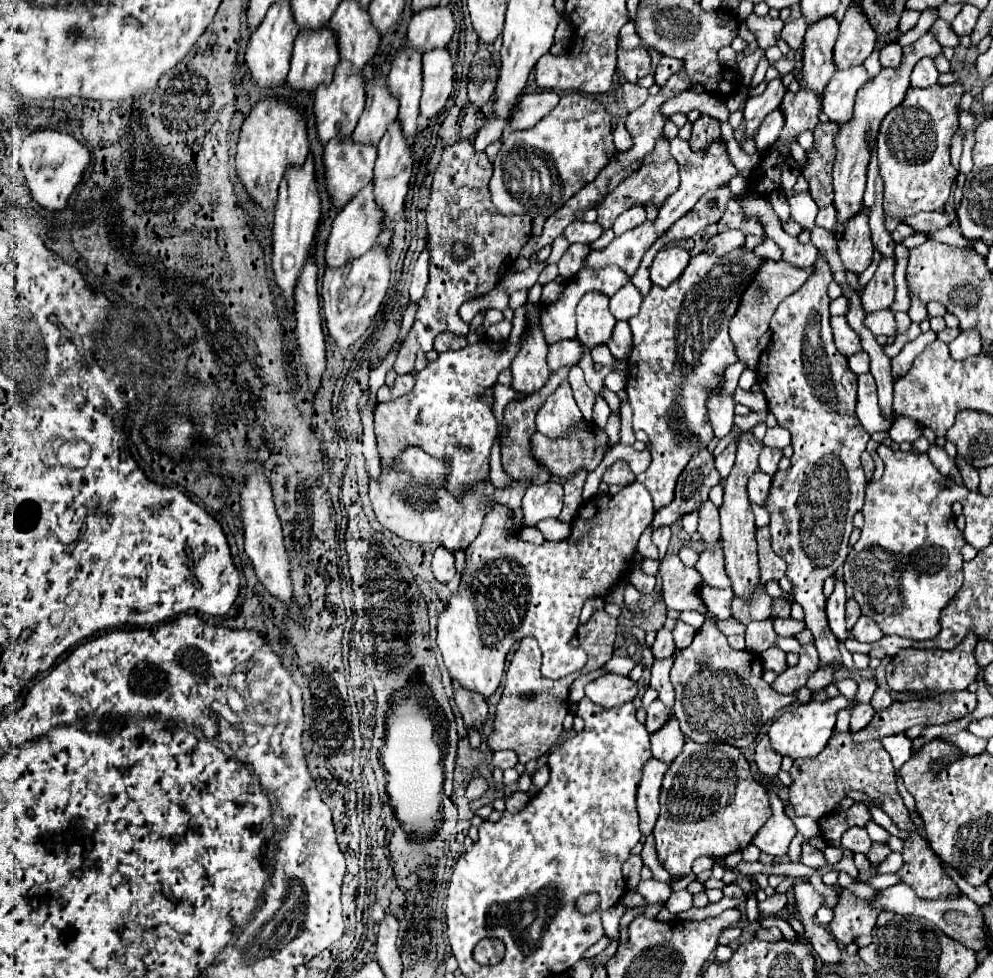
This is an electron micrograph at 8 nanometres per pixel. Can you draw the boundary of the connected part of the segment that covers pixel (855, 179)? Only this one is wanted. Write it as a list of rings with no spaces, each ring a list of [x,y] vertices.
[[[931,34],[921,36],[917,42],[903,48],[903,58],[897,68],[881,68],[881,72],[873,78],[869,78],[863,88],[857,92],[855,112],[849,122],[837,124],[837,136],[833,140],[835,144],[835,164],[833,164],[833,186],[835,186],[835,208],[837,208],[837,222],[845,222],[847,218],[855,216],[861,210],[863,204],[863,190],[867,180],[867,160],[871,160],[871,150],[877,140],[879,124],[881,120],[903,102],[903,96],[909,88],[909,76],[915,66],[915,62],[923,56],[937,58],[943,52],[943,46],[937,44],[937,40]]]

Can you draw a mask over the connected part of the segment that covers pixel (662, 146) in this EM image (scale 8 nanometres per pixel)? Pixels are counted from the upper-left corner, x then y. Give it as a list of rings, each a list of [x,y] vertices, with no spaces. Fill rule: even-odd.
[[[661,136],[655,144],[655,150],[645,158],[643,168],[639,168],[631,176],[627,176],[627,180],[623,180],[623,184],[619,184],[613,192],[609,192],[607,198],[599,204],[597,222],[603,226],[603,230],[609,230],[613,226],[615,218],[621,212],[629,210],[631,206],[655,204],[657,208],[661,208],[663,200],[667,200],[667,196],[671,196],[671,192],[675,192],[675,188],[679,188],[679,164],[675,164],[675,160],[671,160],[671,152],[669,152],[667,144],[669,144],[669,140]]]

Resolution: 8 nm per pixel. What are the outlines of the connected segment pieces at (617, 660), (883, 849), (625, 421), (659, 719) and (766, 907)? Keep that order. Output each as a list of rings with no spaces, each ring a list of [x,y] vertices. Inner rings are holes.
[[[613,656],[607,664],[605,664],[605,668],[603,668],[603,672],[605,674],[621,674],[621,676],[627,676],[629,674],[629,670],[635,666],[635,660],[633,658],[629,658],[629,656]]]
[[[873,842],[873,846],[871,846],[871,850],[869,850],[869,854],[867,854],[867,858],[871,860],[871,864],[875,866],[875,864],[879,864],[881,860],[885,860],[887,856],[891,854],[891,850],[889,850],[889,846],[885,846],[885,844],[877,844],[877,842]]]
[[[623,404],[621,410],[621,434],[619,434],[619,442],[623,444],[633,444],[635,436],[633,436],[633,428],[631,428],[631,406]]]
[[[661,700],[651,702],[651,706],[647,708],[647,722],[645,722],[647,730],[649,732],[659,730],[667,722],[667,716],[669,716],[669,710],[665,708],[665,704]]]
[[[773,894],[765,902],[759,902],[759,912],[763,916],[777,916],[785,908],[785,904],[787,904],[785,894]]]

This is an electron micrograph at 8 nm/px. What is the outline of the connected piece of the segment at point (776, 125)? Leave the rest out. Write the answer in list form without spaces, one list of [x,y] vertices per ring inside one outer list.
[[[777,108],[777,110],[773,110],[773,112],[767,114],[763,126],[759,126],[759,132],[755,134],[755,146],[757,146],[757,152],[769,148],[769,146],[777,140],[781,128],[783,128],[783,114],[781,114],[781,110]]]

